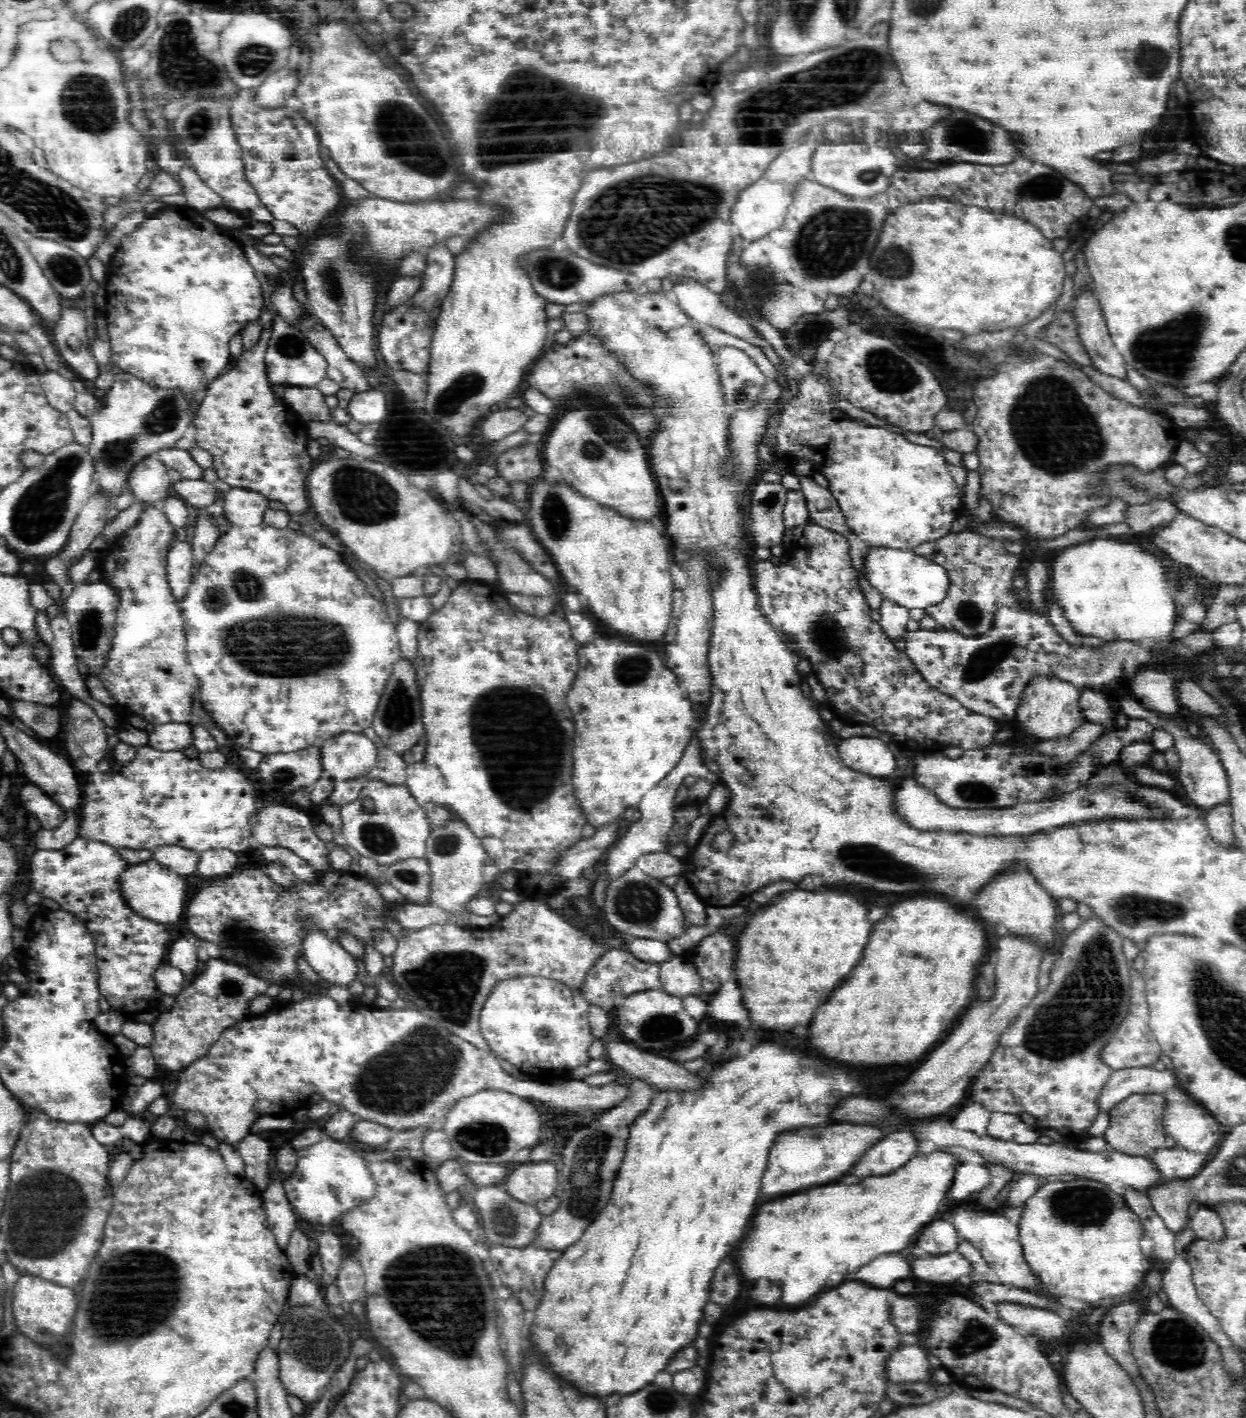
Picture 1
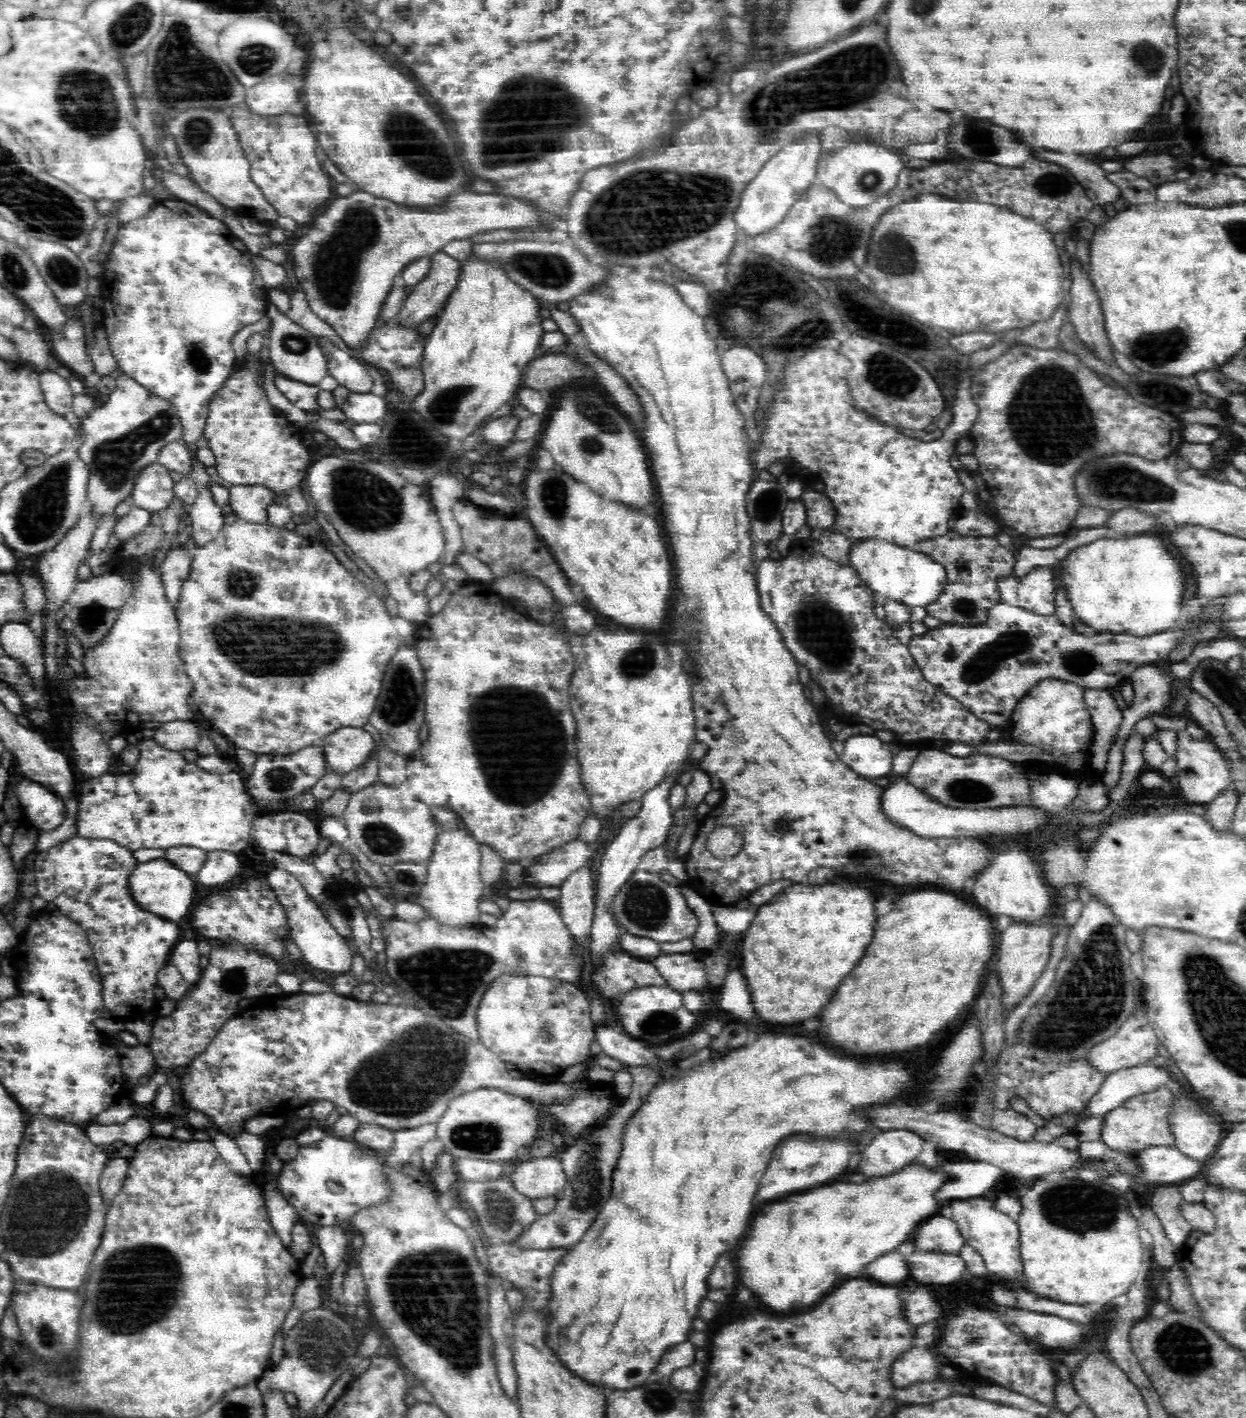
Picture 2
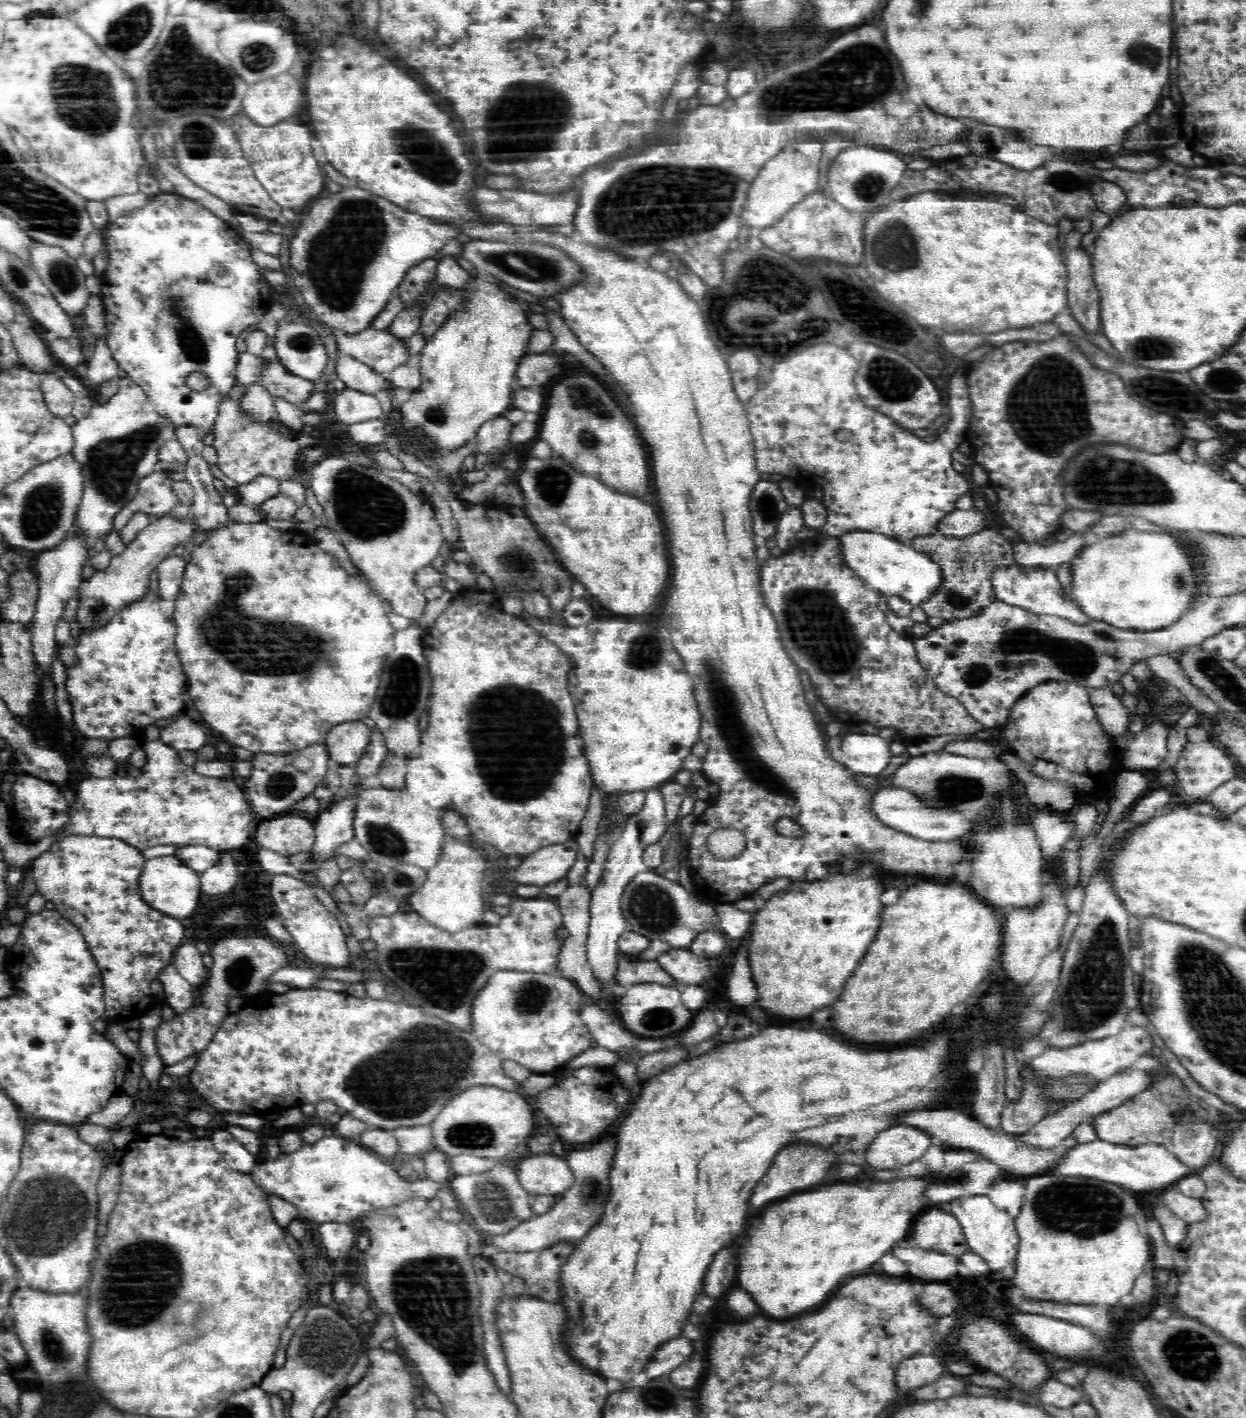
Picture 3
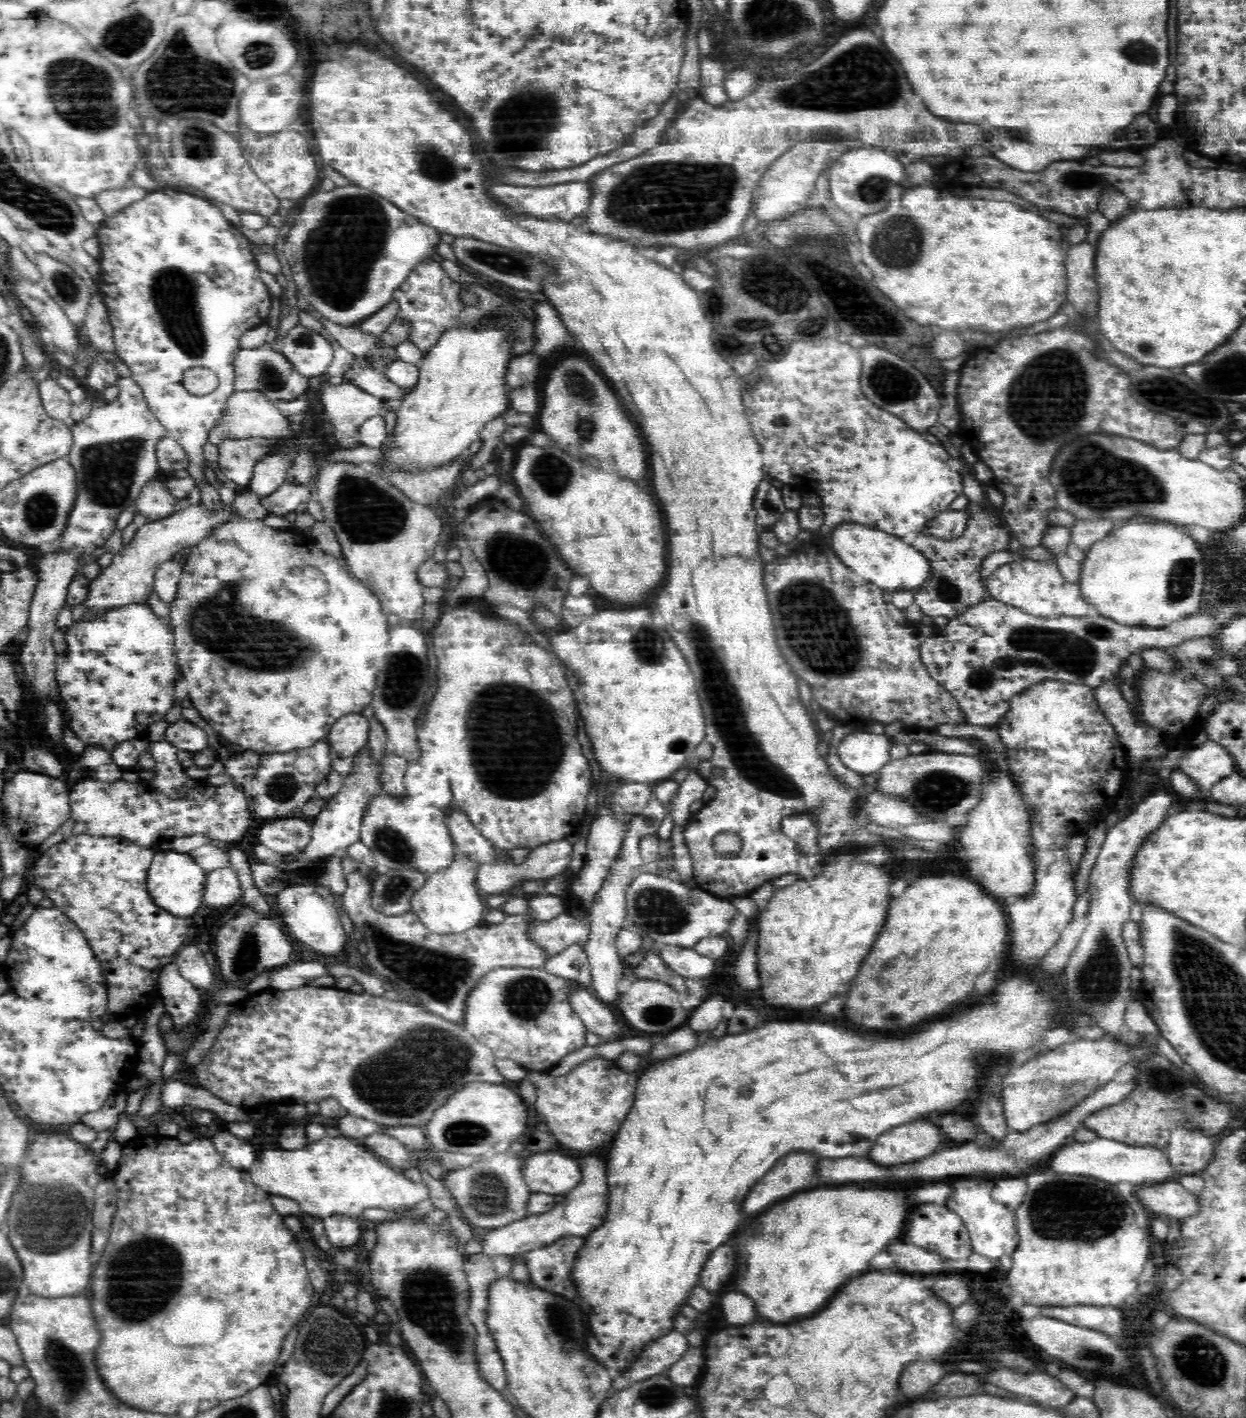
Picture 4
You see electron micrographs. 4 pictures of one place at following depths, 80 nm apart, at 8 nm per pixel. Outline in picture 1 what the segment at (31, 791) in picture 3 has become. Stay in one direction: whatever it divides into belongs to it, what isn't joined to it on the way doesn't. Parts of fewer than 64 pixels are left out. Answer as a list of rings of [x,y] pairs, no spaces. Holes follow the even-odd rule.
[[[34,784],[25,785],[22,790],[24,807],[30,814],[35,816],[41,827],[48,829],[58,828],[67,820],[67,814],[62,811],[43,791]]]

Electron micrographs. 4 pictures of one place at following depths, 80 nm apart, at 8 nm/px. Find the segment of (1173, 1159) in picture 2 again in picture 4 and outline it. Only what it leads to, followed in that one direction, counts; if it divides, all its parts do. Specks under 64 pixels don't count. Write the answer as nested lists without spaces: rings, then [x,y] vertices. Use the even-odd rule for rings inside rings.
[[[1096,1137],[1093,1141],[1064,1144],[1053,1153],[1048,1166],[1058,1174],[1078,1174],[1078,1176],[1094,1176],[1100,1180],[1108,1180],[1112,1184],[1126,1182],[1132,1188],[1146,1188],[1177,1180],[1177,1170],[1168,1159],[1166,1148],[1146,1145],[1132,1147],[1110,1139]]]

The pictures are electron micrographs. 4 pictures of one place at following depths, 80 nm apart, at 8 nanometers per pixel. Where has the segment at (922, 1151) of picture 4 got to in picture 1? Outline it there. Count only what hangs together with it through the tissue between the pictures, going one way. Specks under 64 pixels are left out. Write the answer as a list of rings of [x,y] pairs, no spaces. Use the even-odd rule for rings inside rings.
[[[896,1132],[888,1140],[882,1140],[882,1144],[869,1148],[854,1166],[854,1176],[866,1178],[894,1172],[918,1153],[917,1148],[917,1137],[912,1132]]]

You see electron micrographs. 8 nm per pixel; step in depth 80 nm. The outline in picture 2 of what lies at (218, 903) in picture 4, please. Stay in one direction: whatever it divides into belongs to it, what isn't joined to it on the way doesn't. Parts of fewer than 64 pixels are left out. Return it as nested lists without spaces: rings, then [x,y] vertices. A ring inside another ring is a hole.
[[[214,850],[207,853],[202,868],[195,878],[203,885],[216,888],[230,881],[239,871],[240,862],[236,853]]]

